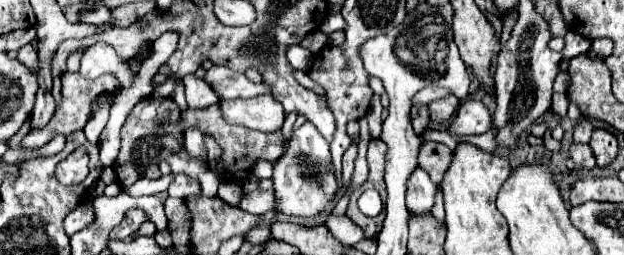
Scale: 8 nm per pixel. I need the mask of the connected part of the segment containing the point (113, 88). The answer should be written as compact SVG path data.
M63 73L61 77L61 83L63 83L63 89L61 89L61 105L57 107L55 115L53 115L53 121L49 121L49 125L45 125L45 129L31 129L19 143L21 149L41 149L43 145L47 145L57 133L71 133L71 131L79 131L85 127L85 123L89 121L91 117L91 105L93 101L103 95L103 93L117 93L121 89L121 85L117 83L117 79L113 75L103 75L99 79L85 79L81 77L79 73Z

